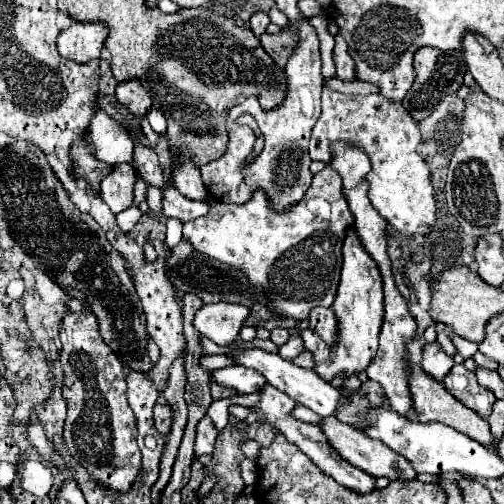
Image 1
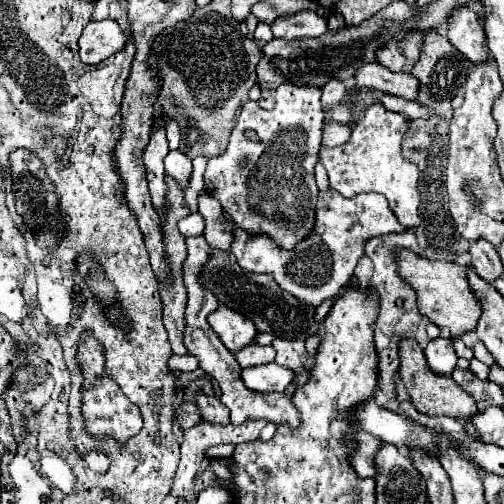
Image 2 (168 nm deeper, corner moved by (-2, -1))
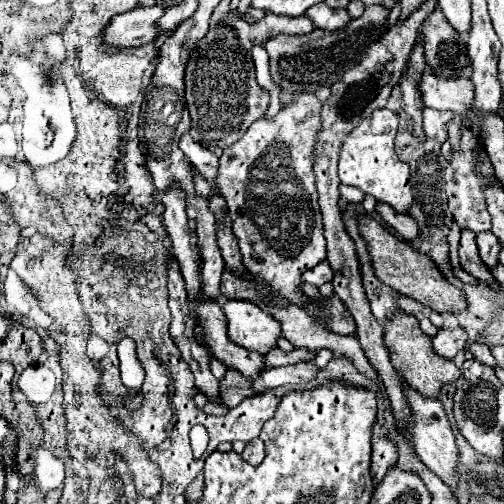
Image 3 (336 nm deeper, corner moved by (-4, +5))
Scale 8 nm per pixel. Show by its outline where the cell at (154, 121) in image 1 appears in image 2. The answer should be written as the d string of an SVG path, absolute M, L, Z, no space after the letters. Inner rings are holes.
M168 122L166 126L166 136L168 136L168 144L170 144L170 150L176 150L180 146L180 126L178 122Z

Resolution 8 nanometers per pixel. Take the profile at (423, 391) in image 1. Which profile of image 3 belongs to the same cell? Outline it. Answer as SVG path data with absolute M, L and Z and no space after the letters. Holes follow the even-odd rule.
M396 310L394 318L388 320L384 326L384 340L390 350L392 366L400 372L400 376L412 390L420 392L420 396L440 398L440 392L444 390L446 384L454 384L458 388L458 382L462 382L462 370L452 360L436 356L436 352L432 350L432 340L420 330L418 320L414 316Z

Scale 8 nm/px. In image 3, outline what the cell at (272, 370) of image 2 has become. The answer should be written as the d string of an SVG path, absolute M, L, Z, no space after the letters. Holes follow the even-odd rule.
M298 362L298 364L288 364L288 366L278 366L278 368L266 368L260 372L260 380L264 382L266 388L278 388L284 384L300 384L310 378L314 378L318 368L310 362Z

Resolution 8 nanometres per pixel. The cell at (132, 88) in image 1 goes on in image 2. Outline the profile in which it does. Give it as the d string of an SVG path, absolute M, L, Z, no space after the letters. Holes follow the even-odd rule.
M164 126L152 128L150 142L144 150L144 164L148 170L148 188L152 196L152 204L158 214L162 214L162 206L166 206L166 170L164 170L164 158L168 154L168 142L164 134Z

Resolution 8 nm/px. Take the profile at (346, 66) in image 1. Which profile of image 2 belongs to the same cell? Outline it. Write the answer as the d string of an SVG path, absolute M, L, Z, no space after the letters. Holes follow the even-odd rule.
M378 62L364 64L356 72L356 86L374 88L378 92L394 94L406 100L416 100L418 94L418 80L410 72L392 72Z

